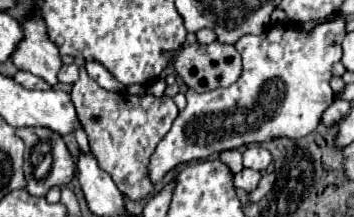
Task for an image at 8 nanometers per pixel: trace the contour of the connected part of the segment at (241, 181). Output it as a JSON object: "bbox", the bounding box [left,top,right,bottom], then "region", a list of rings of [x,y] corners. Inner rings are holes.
{"bbox":[235,169,261,193],"region":[[[243,169],[241,173],[235,175],[235,187],[251,193],[257,185],[259,185],[259,179],[261,179],[261,173],[259,171],[249,171],[249,169]]]}

